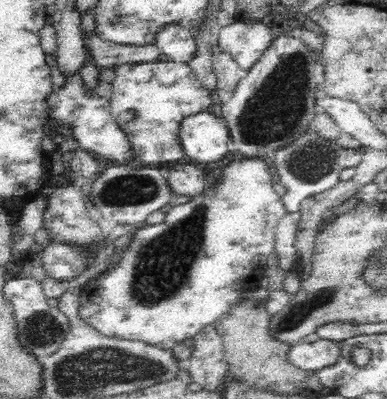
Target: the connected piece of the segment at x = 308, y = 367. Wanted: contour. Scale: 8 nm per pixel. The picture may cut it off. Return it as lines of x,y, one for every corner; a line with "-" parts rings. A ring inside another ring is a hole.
318,339
314,343
296,342
289,351
291,363
304,371
318,372
333,367
341,358
342,345
332,339

